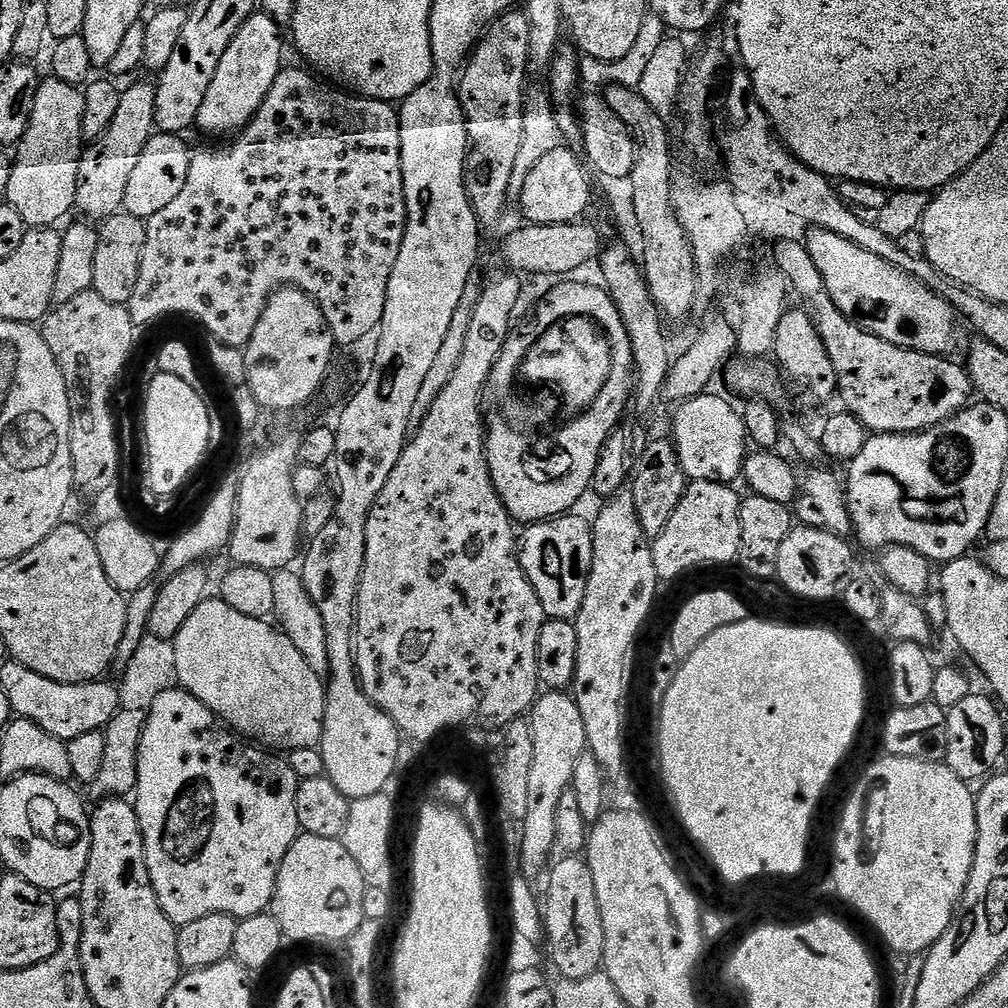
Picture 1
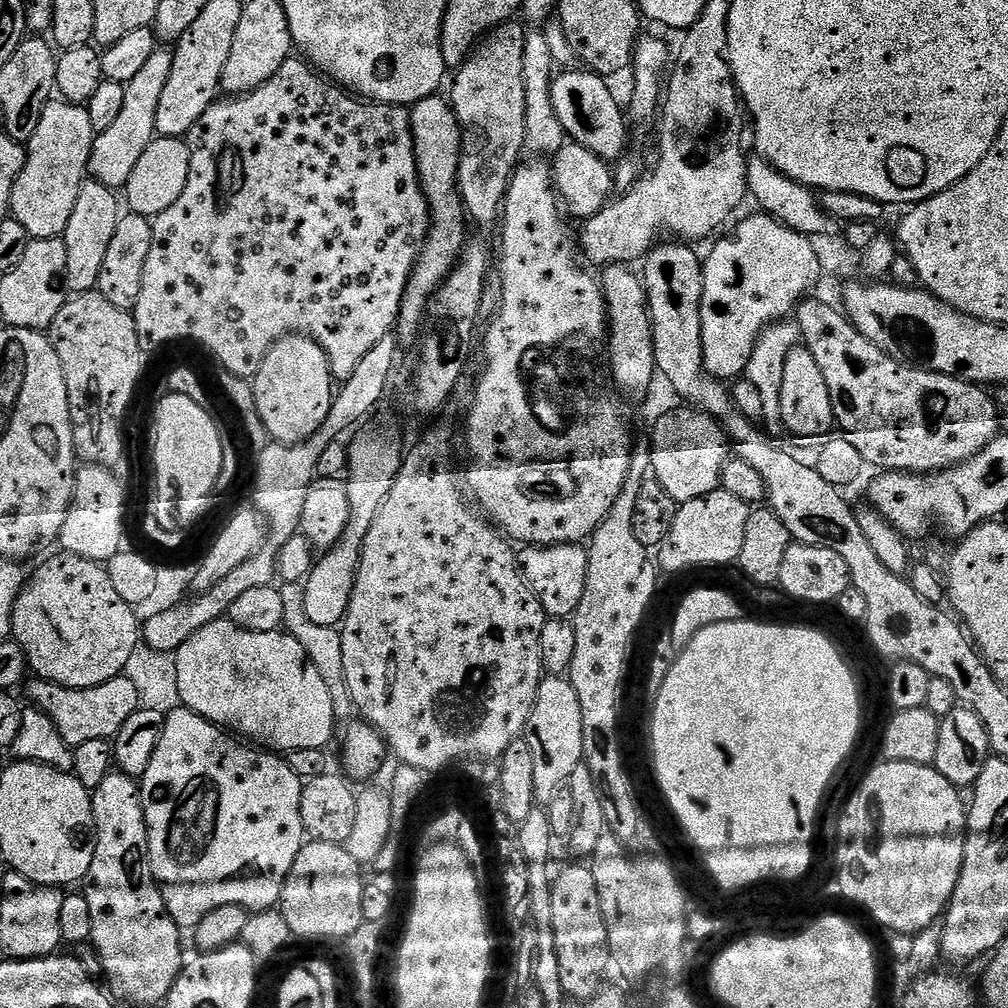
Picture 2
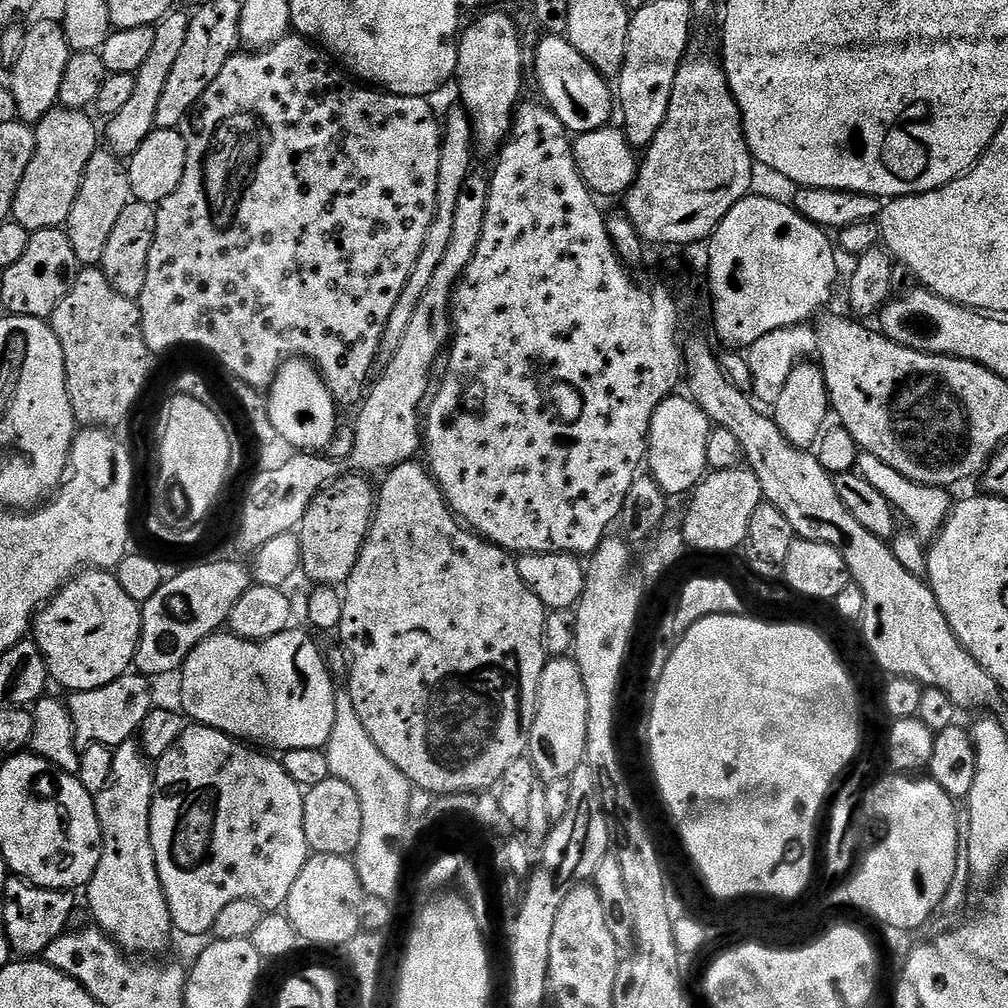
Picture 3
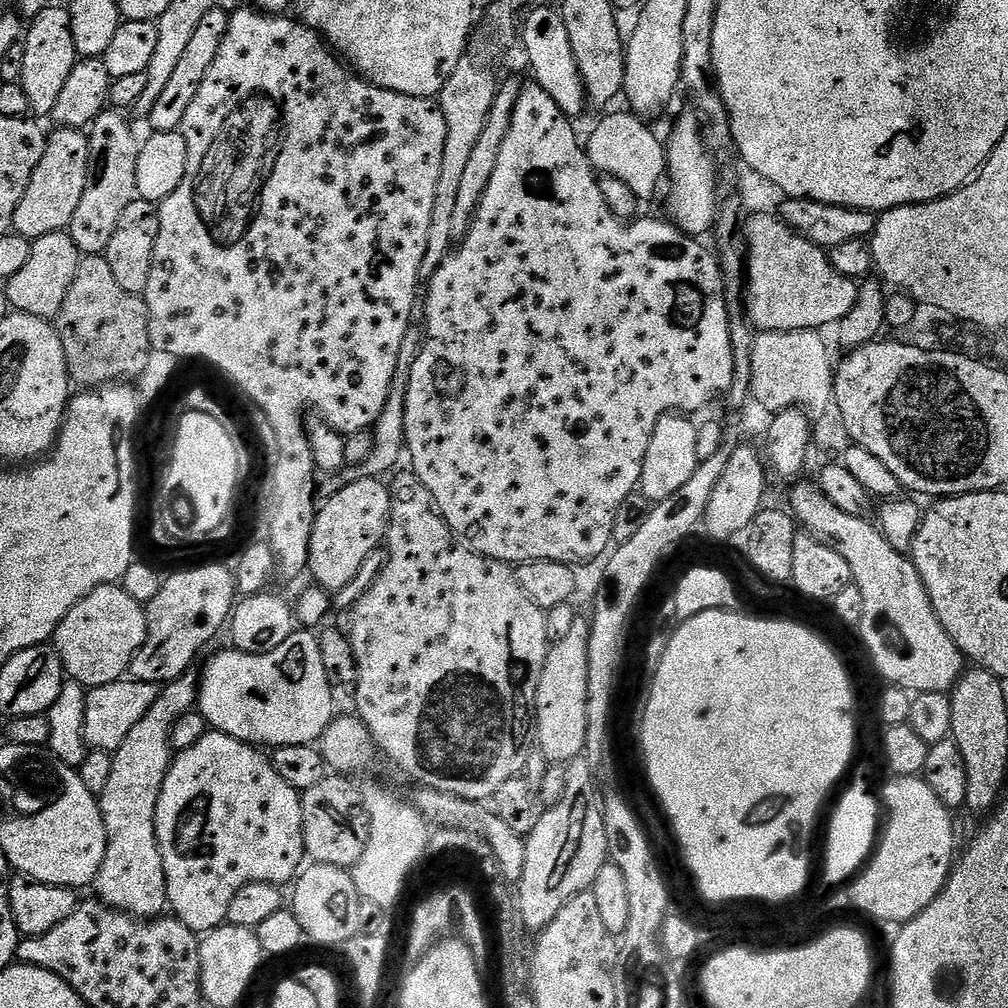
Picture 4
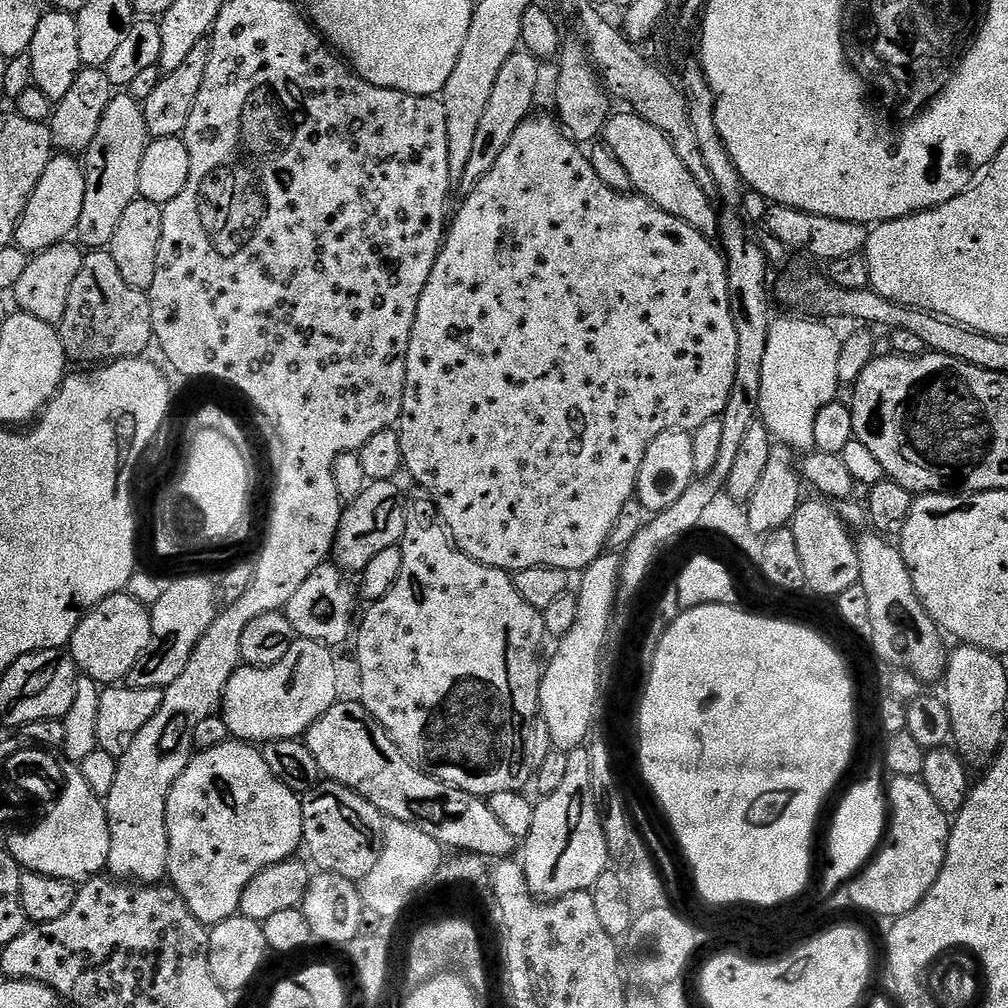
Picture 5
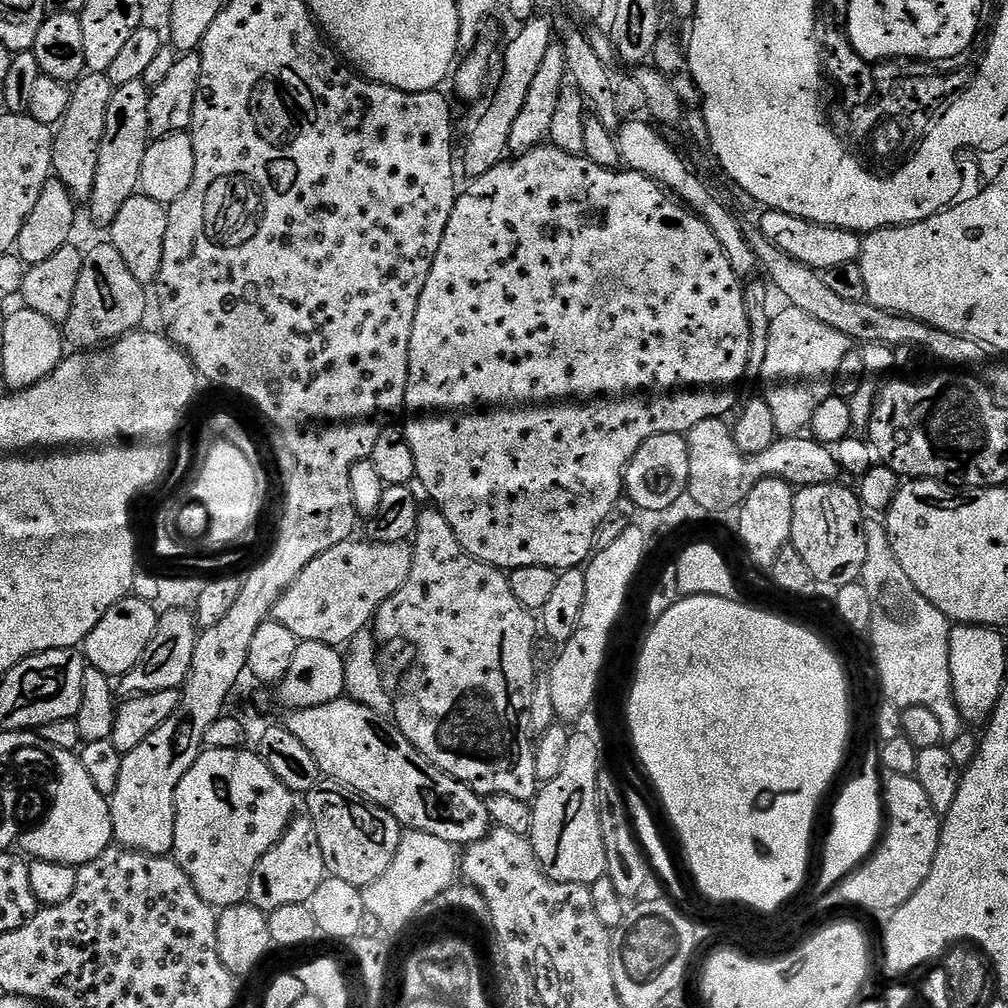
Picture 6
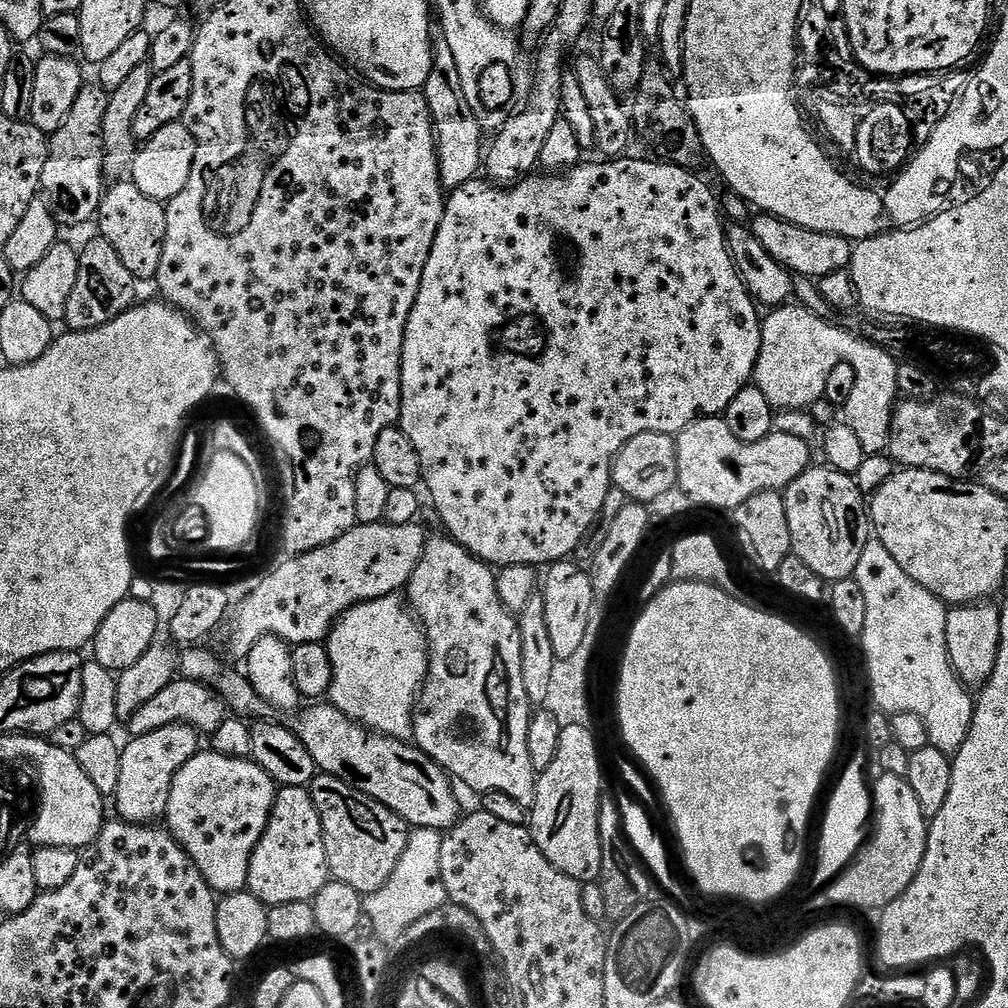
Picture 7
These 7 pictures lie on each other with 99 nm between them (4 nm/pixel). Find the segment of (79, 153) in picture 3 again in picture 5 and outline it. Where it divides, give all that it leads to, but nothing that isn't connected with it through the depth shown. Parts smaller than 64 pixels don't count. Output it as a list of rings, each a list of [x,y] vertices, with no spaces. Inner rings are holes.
[[[56,154],[46,166],[30,202],[16,227],[15,247],[23,252],[44,252],[50,246],[65,243],[75,233],[78,218],[82,218],[82,206],[86,203],[86,178],[84,165],[75,155]]]

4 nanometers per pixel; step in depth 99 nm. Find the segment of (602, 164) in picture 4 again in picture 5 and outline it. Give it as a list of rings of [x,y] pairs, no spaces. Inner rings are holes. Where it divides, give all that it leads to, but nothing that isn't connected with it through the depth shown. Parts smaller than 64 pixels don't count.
[[[625,110],[617,116],[616,113],[609,115],[602,133],[602,144],[612,152],[614,158],[618,158],[618,162],[629,174],[633,189],[645,200],[658,206],[658,210],[686,222],[706,239],[719,241],[720,212],[715,208],[714,200],[707,197],[705,191],[694,182],[693,175],[677,157],[666,134],[646,122],[638,113]]]

